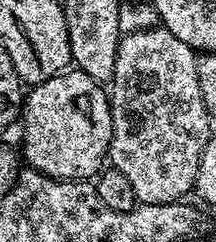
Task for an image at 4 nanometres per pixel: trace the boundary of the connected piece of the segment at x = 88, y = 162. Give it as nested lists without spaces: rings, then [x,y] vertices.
[[[77,70],[60,72],[33,85],[20,115],[22,140],[26,143],[20,152],[25,163],[43,177],[51,176],[57,180],[89,181],[97,177],[112,142],[110,105],[107,89]]]

